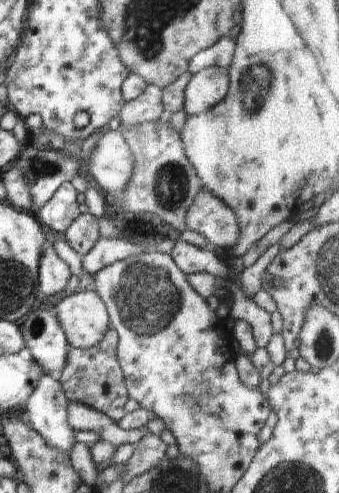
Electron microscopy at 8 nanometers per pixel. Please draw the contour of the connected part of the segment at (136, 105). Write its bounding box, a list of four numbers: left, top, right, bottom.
[117,84,162,131]

